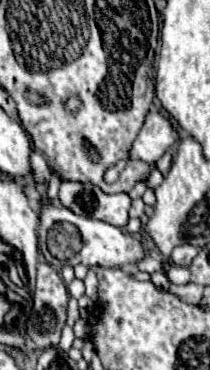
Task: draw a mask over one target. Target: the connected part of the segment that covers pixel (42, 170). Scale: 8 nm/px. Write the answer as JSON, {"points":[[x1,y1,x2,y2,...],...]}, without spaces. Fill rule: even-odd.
{"points":[[33,149,29,155,29,167,31,167,31,175,33,175,35,183,47,183,49,181,51,169,49,169,43,153,37,153,37,149]]}

